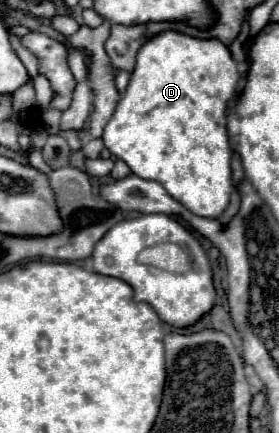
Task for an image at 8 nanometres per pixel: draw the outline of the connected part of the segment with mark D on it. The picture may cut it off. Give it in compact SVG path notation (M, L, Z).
M162 31L146 39L140 47L130 83L104 127L102 141L112 155L128 163L134 175L158 181L192 213L202 217L220 217L232 193L232 151L226 133L226 111L228 103L236 95L238 79L238 63L220 39L194 39L180 31Z

